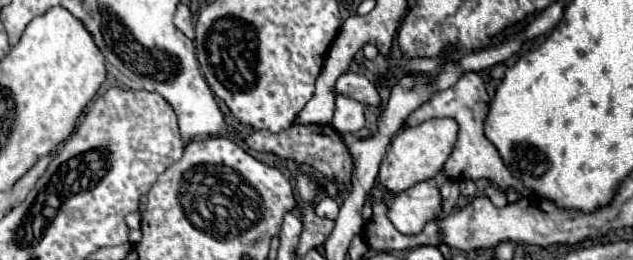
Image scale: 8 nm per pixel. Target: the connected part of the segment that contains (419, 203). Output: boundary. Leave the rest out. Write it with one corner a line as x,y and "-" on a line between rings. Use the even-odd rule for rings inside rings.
422,181
394,197
388,219
404,235
416,235
440,211
440,191
434,183

